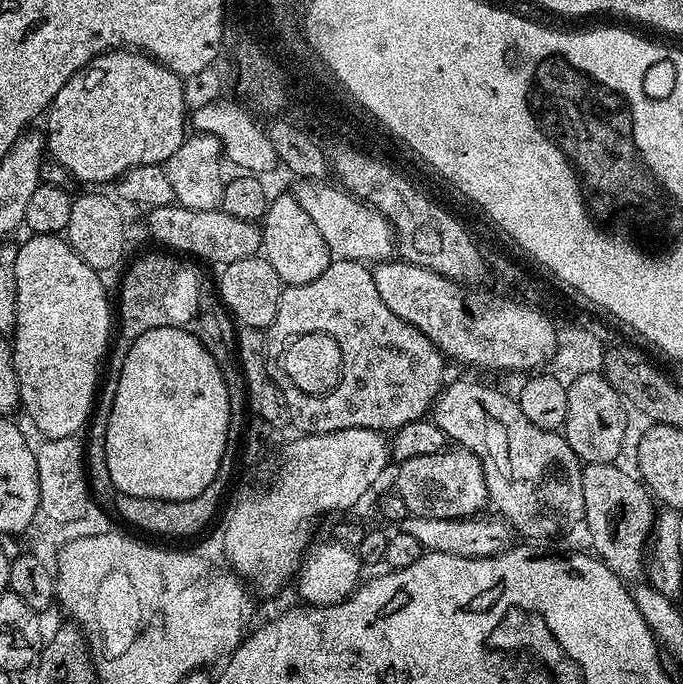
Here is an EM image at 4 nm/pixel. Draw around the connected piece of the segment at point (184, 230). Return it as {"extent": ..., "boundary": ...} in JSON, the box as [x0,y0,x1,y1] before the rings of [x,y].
{"extent":[147,206,262,266],"boundary":[[[169,206],[151,209],[147,216],[148,232],[160,243],[157,245],[176,254],[187,254],[197,261],[209,260],[215,266],[223,266],[247,256],[255,256],[262,248],[262,232],[253,221],[234,218],[223,210],[195,212],[189,208]]]}

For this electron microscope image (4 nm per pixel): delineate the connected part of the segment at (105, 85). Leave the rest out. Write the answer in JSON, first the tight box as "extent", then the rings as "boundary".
{"extent":[46,50,186,186],"boundary":[[[113,50],[110,52],[101,52],[99,56],[95,56],[91,62],[84,68],[79,68],[69,80],[62,86],[62,90],[58,90],[58,94],[52,100],[50,107],[47,109],[48,115],[48,132],[46,131],[46,148],[50,153],[51,159],[57,164],[64,167],[69,175],[76,180],[80,179],[84,184],[92,184],[88,186],[100,186],[96,184],[104,184],[115,181],[117,177],[128,171],[128,169],[138,166],[139,164],[159,164],[163,165],[174,154],[174,150],[178,150],[178,146],[182,146],[186,139],[186,131],[184,132],[184,122],[186,126],[186,105],[184,100],[184,83],[185,81],[177,72],[173,72],[159,60],[153,59],[140,50]]]}

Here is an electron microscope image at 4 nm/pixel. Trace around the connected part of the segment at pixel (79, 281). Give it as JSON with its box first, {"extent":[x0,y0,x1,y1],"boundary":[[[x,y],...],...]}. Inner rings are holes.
{"extent":[10,234,114,439],"boundary":[[[32,234],[27,238],[29,240],[24,245],[21,243],[17,247],[14,262],[16,327],[10,336],[12,365],[20,387],[23,411],[28,411],[33,426],[41,432],[41,437],[62,439],[76,436],[89,423],[94,411],[98,399],[96,383],[100,380],[100,363],[104,360],[104,351],[107,348],[109,351],[110,337],[114,332],[114,312],[108,309],[108,296],[100,281],[101,273],[91,268],[68,245],[63,235]]]}

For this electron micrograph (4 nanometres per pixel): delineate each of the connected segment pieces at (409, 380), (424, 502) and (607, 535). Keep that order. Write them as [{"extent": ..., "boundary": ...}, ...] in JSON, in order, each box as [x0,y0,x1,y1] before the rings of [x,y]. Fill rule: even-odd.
[{"extent":[270,259,445,434],"boundary":[[[333,259],[326,270],[322,270],[322,274],[318,274],[318,278],[314,278],[314,282],[306,282],[305,284],[293,284],[285,287],[280,294],[280,301],[276,307],[276,317],[270,329],[270,340],[279,346],[287,345],[290,338],[301,336],[302,334],[310,334],[311,332],[325,332],[330,334],[338,342],[338,346],[342,350],[342,358],[346,362],[350,362],[351,366],[345,367],[344,375],[338,382],[338,386],[333,392],[325,392],[323,396],[307,396],[302,390],[298,390],[298,386],[294,386],[290,382],[290,378],[285,375],[279,377],[280,393],[286,398],[288,403],[288,418],[291,427],[300,429],[301,433],[311,434],[314,432],[337,432],[338,430],[350,430],[351,428],[374,428],[377,430],[395,430],[401,428],[403,424],[412,424],[415,420],[423,420],[429,415],[430,409],[435,405],[437,396],[440,395],[445,387],[444,380],[444,363],[445,357],[439,347],[432,343],[430,338],[426,338],[426,334],[422,334],[416,329],[415,324],[407,324],[402,318],[398,318],[398,314],[394,314],[394,310],[390,310],[382,302],[382,298],[378,294],[378,286],[374,286],[374,278],[371,269],[361,261],[349,259]],[[376,356],[376,368],[368,368],[372,364],[372,359]]]},{"extent":[395,446,489,519],"boundary":[[[448,446],[443,452],[415,456],[399,465],[395,487],[409,513],[422,518],[466,519],[489,507],[488,483],[479,456],[463,446]]]},{"extent":[584,463,658,582],"boundary":[[[615,463],[590,464],[584,468],[584,518],[588,524],[588,536],[592,539],[591,551],[610,571],[626,582],[641,579],[646,568],[646,545],[658,520],[658,512],[652,509],[653,497],[647,487],[635,475],[632,476]]]}]

